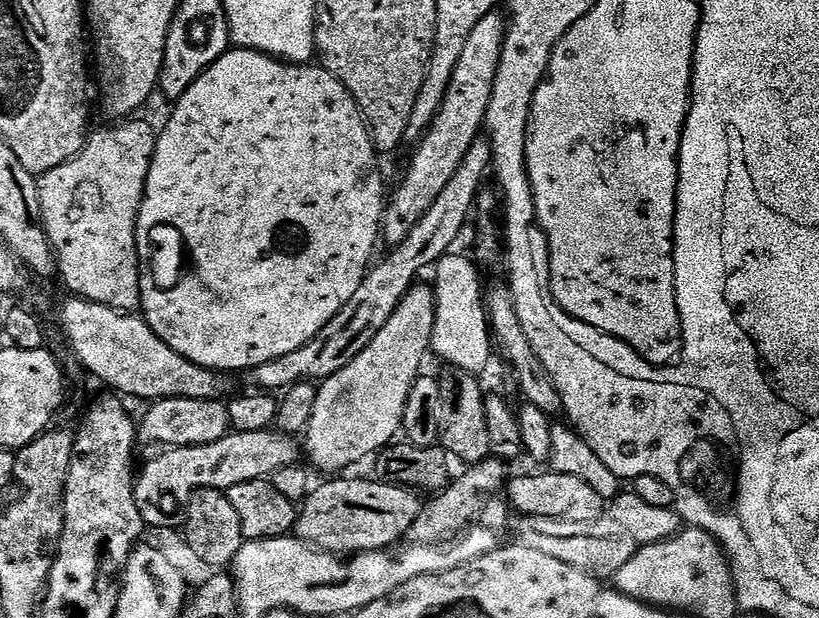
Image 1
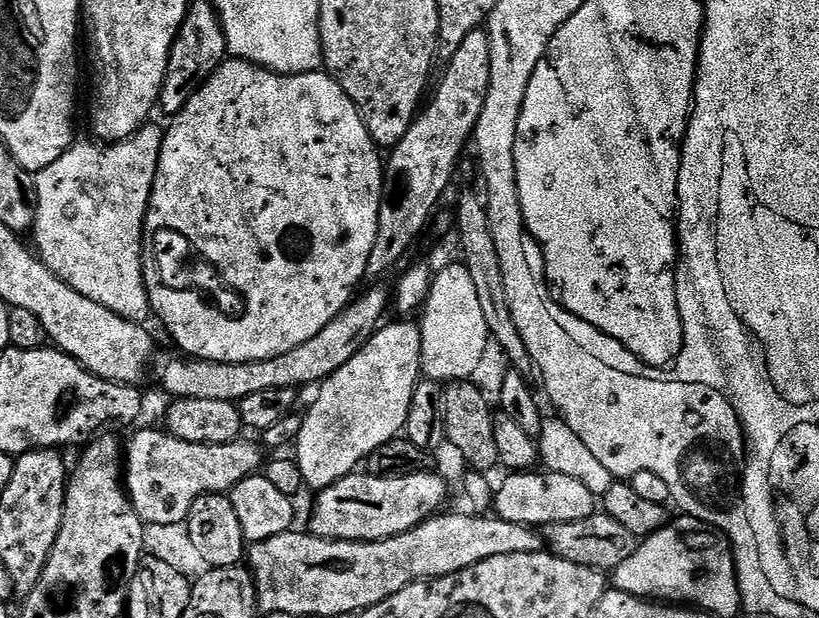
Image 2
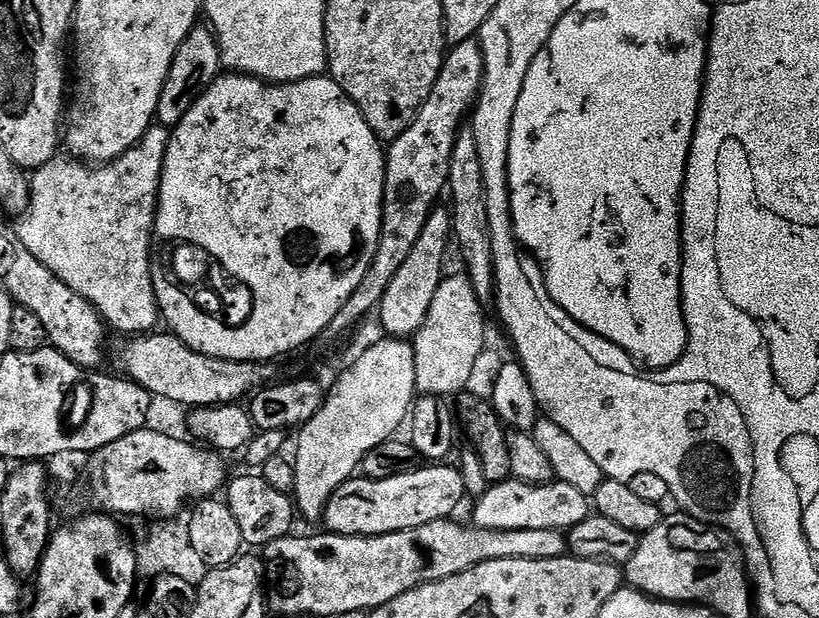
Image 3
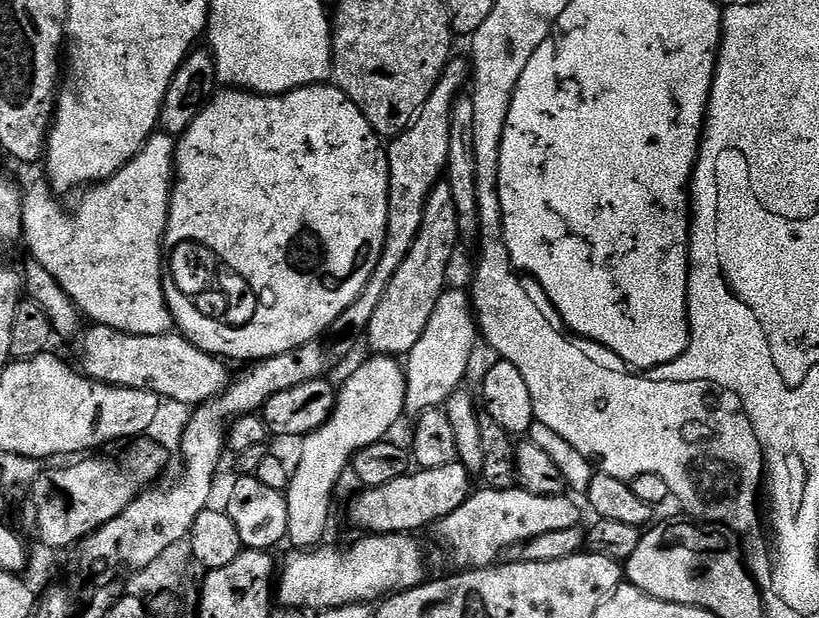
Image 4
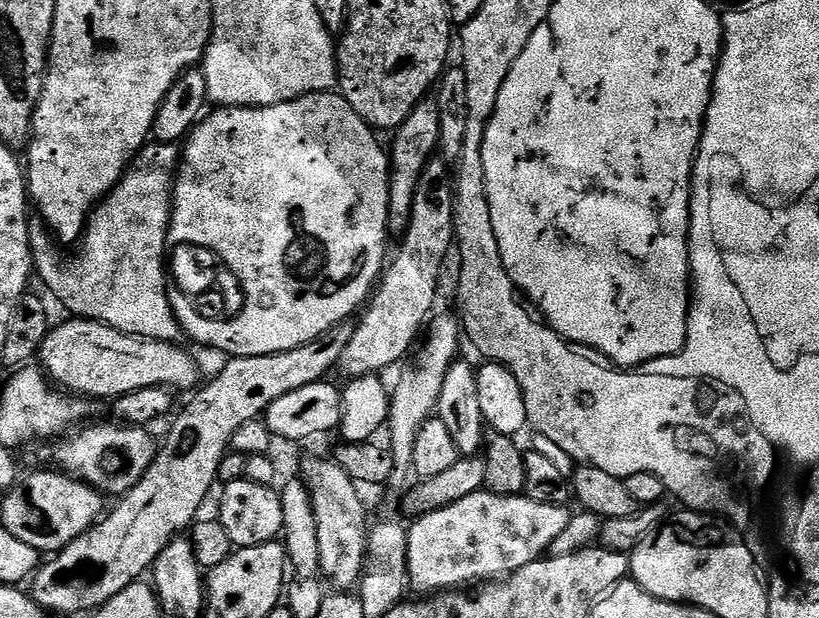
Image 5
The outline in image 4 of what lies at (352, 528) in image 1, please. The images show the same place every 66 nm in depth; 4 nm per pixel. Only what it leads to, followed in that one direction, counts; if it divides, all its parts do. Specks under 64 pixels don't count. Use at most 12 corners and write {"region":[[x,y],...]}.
{"region":[[458,462],[364,488],[348,516],[368,534],[416,534],[474,491]]}

